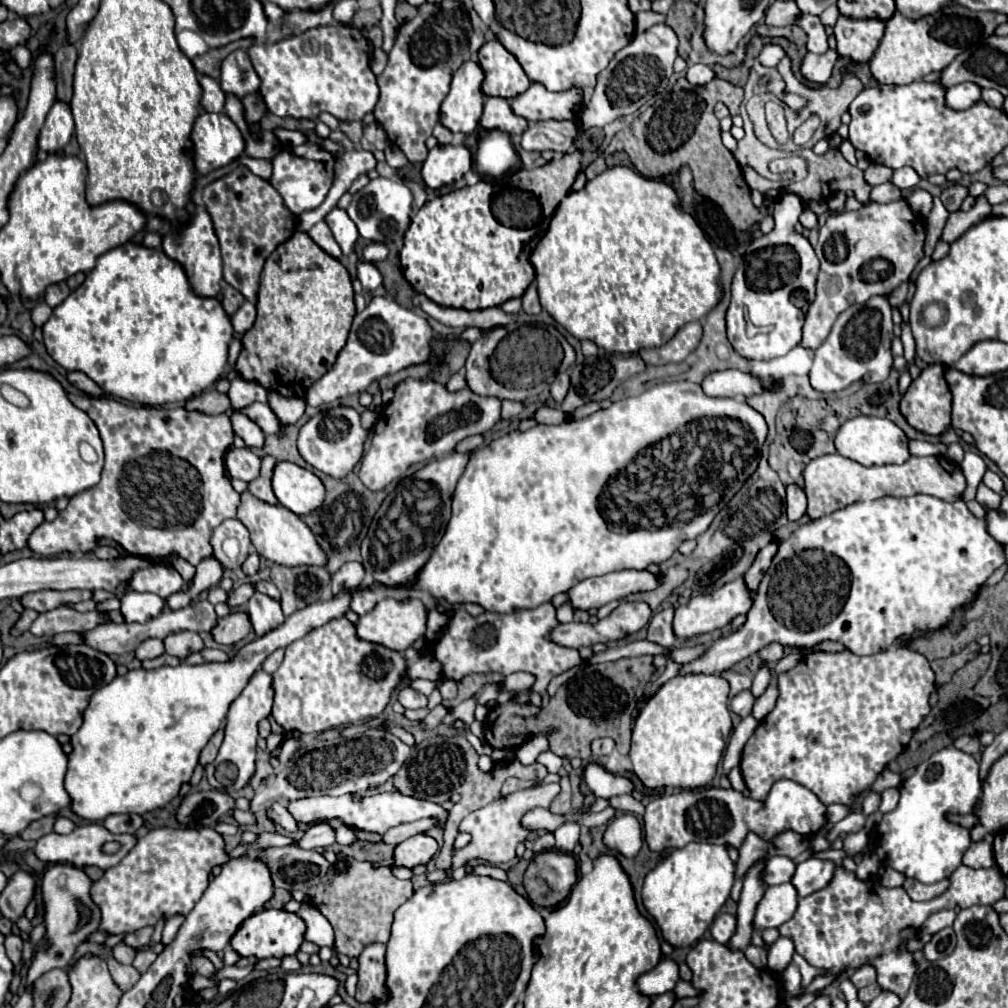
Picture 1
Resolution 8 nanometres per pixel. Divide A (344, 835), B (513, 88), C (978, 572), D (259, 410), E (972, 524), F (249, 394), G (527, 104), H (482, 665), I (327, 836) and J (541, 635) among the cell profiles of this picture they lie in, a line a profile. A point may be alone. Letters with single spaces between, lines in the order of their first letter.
A
B
C E
D
F
G
H J
I

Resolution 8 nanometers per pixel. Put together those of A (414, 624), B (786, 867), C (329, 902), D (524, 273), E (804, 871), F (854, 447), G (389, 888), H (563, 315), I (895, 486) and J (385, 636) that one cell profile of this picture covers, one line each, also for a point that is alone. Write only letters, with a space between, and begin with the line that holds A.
A J
B
C G
D
E
F
H
I

